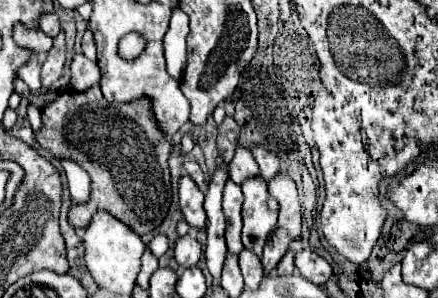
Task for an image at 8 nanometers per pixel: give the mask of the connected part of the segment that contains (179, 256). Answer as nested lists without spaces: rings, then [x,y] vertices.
[[[182,236],[182,238],[176,240],[174,258],[176,258],[176,262],[178,262],[182,268],[196,266],[198,260],[200,260],[200,254],[202,254],[202,248],[200,248],[198,240],[194,240],[194,238],[190,238],[190,236]]]

